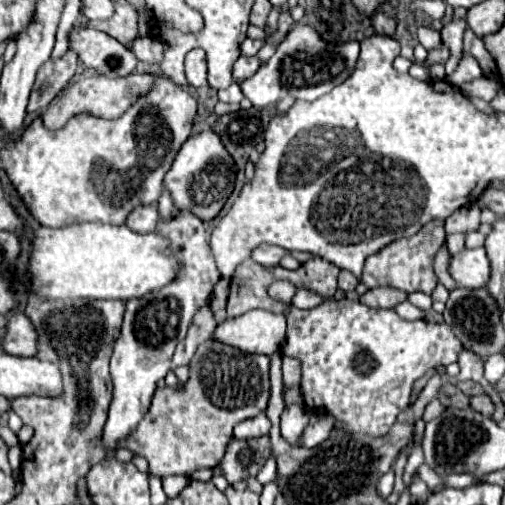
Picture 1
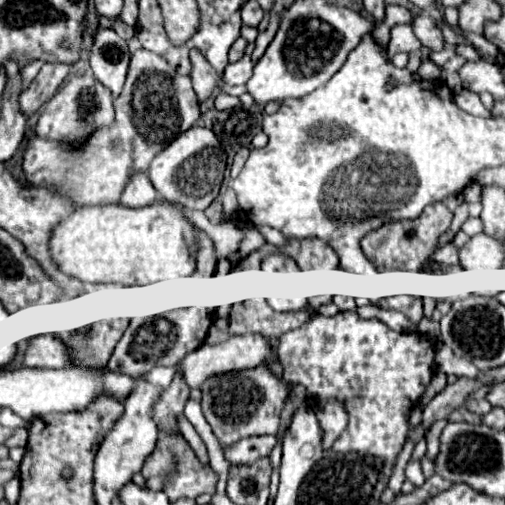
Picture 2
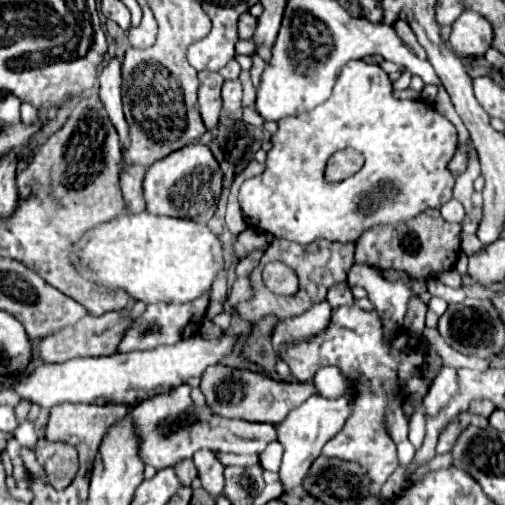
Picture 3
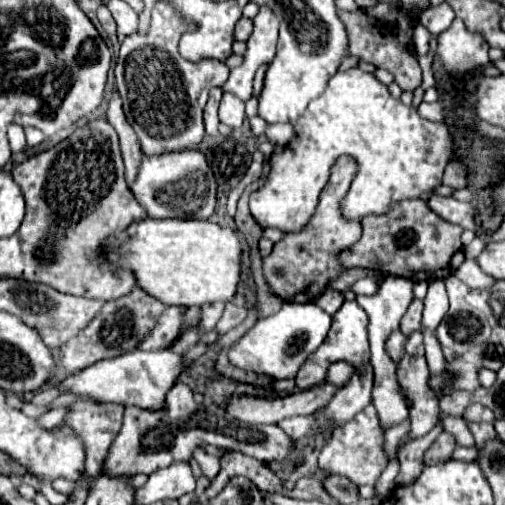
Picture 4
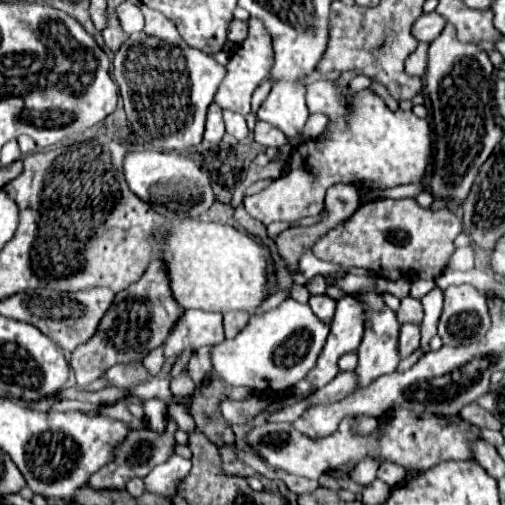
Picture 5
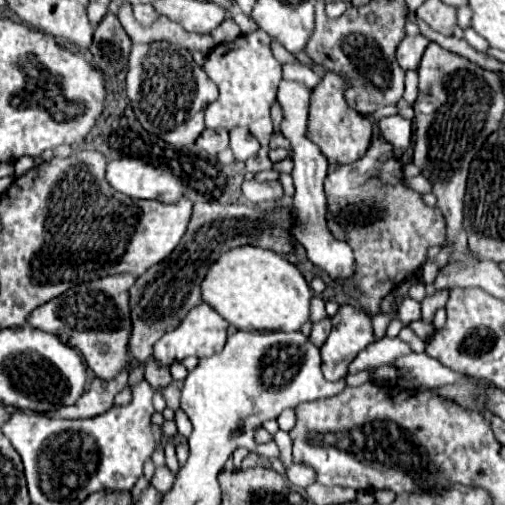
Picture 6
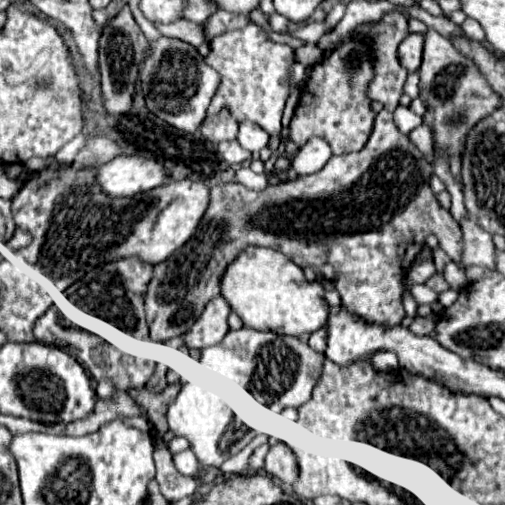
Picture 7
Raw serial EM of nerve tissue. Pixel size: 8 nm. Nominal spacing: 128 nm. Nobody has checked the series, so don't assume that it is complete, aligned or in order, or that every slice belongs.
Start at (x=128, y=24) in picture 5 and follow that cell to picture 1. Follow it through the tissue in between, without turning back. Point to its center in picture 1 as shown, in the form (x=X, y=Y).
(x=96, y=6)

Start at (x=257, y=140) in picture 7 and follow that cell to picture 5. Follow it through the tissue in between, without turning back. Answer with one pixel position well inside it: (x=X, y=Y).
(x=236, y=125)

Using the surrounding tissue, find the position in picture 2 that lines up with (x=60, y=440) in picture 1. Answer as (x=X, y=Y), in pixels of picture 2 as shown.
(x=61, y=447)

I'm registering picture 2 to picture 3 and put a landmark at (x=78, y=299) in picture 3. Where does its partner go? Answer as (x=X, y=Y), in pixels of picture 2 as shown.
(x=76, y=286)

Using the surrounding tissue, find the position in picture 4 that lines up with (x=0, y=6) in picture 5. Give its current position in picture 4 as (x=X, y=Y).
(x=0, y=6)

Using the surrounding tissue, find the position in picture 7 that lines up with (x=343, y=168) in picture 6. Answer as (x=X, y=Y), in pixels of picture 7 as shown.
(x=348, y=159)

